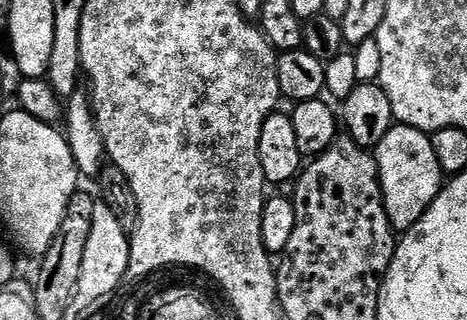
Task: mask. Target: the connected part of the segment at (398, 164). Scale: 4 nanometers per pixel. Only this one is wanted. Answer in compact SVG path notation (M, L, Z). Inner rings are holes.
M399 122L393 123L386 138L382 138L374 150L374 155L380 171L386 214L397 233L406 233L422 218L422 214L426 214L446 183L446 173L438 166L431 135Z

